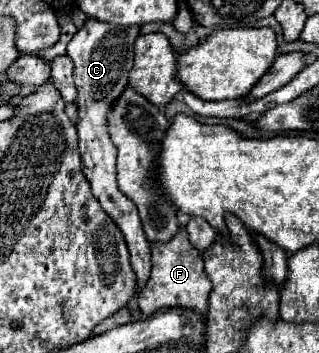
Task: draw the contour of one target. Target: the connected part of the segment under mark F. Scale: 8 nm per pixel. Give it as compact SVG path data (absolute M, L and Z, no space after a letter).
M181 228L181 232L169 244L151 244L151 254L153 254L151 278L149 284L137 296L137 304L141 308L143 318L149 318L161 308L185 308L193 310L195 314L199 312L199 316L205 316L213 284L205 276L203 258L199 250L189 242L185 228Z

